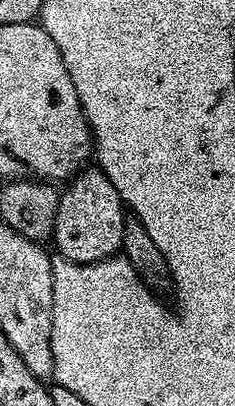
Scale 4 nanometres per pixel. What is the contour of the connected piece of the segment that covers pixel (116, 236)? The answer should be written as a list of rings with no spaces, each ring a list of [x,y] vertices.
[[[85,167],[68,182],[69,189],[59,193],[59,207],[55,215],[55,227],[51,238],[57,244],[56,252],[77,264],[91,264],[107,260],[122,252],[123,231],[127,220],[125,204],[121,202],[115,183],[107,179],[100,167]]]

